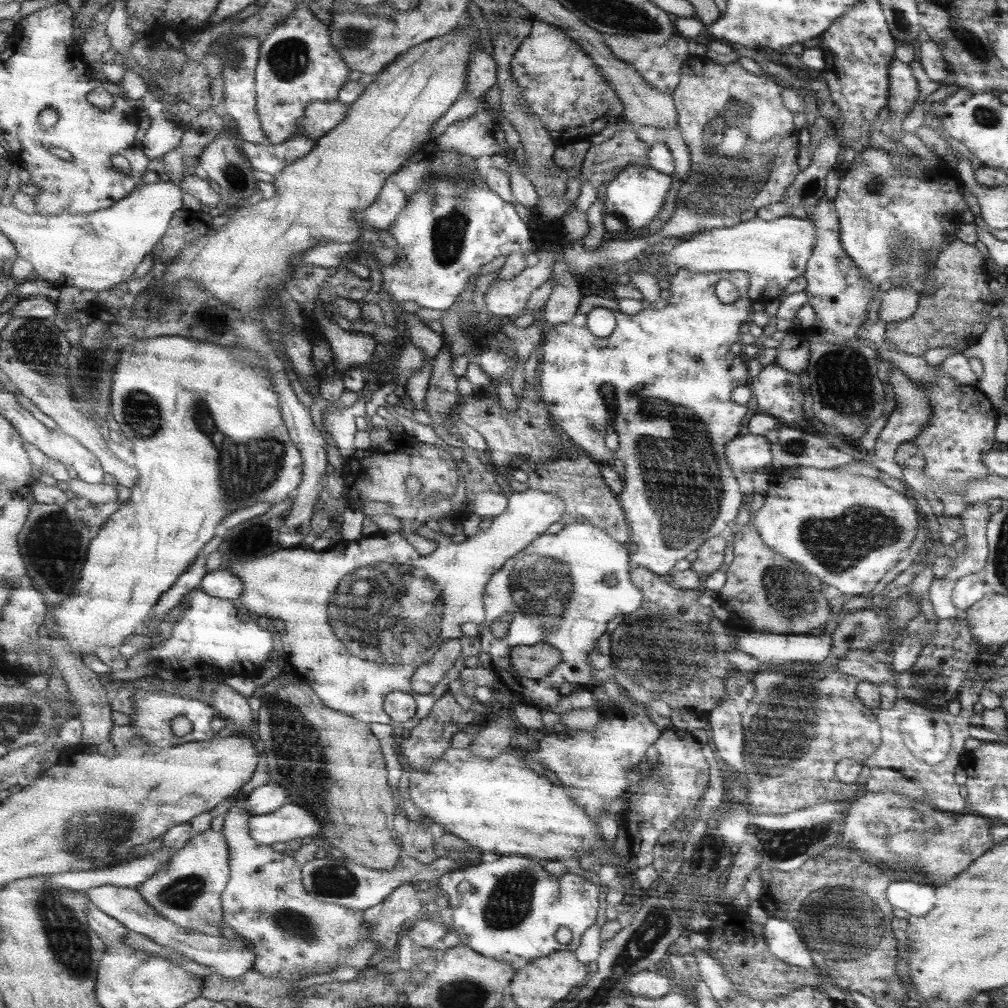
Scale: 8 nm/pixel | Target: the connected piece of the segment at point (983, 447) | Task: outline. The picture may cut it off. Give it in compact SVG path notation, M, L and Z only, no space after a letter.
M935 364L933 370L935 378L932 382L916 386L925 394L930 411L924 425L910 443L924 458L922 470L929 483L945 492L945 495L957 495L957 492L963 492L967 483L988 476L981 457L996 441L994 426L999 412L977 386L955 381L942 371L940 364Z

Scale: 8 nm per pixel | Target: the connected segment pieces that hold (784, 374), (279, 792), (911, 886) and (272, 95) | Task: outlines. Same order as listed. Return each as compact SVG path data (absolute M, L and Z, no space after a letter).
M773 361L753 378L752 402L757 412L773 416L782 426L799 429L799 422L805 426L800 390L799 377Z
M266 783L253 789L246 799L246 809L259 816L279 810L288 801L286 790L275 783Z
M892 878L885 889L885 898L891 908L899 908L908 916L919 918L933 908L934 887L916 879Z
M301 1L298 2L297 12L288 14L284 23L276 26L275 30L262 41L261 57L256 71L257 110L262 130L272 144L283 144L291 140L295 133L299 132L302 121L299 118L303 118L304 110L309 104L317 101L334 101L339 97L340 90L349 82L347 76L353 70L332 41L333 34L329 31L329 26L323 20L317 20L315 12Z

